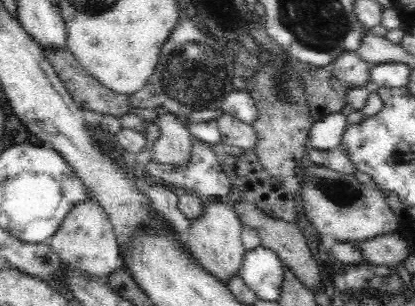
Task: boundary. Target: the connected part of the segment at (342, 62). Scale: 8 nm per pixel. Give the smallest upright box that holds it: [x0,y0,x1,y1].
[330,51,370,87]

